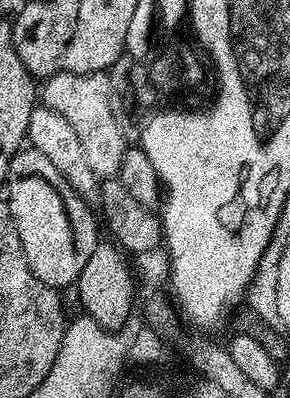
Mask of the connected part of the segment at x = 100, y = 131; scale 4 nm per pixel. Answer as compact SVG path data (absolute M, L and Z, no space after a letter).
M61 72L46 79L41 86L42 105L60 113L69 120L71 127L77 132L81 145L85 148L85 157L89 167L99 180L114 178L121 168L121 160L129 145L124 138L111 107L111 79L106 73L70 74Z

